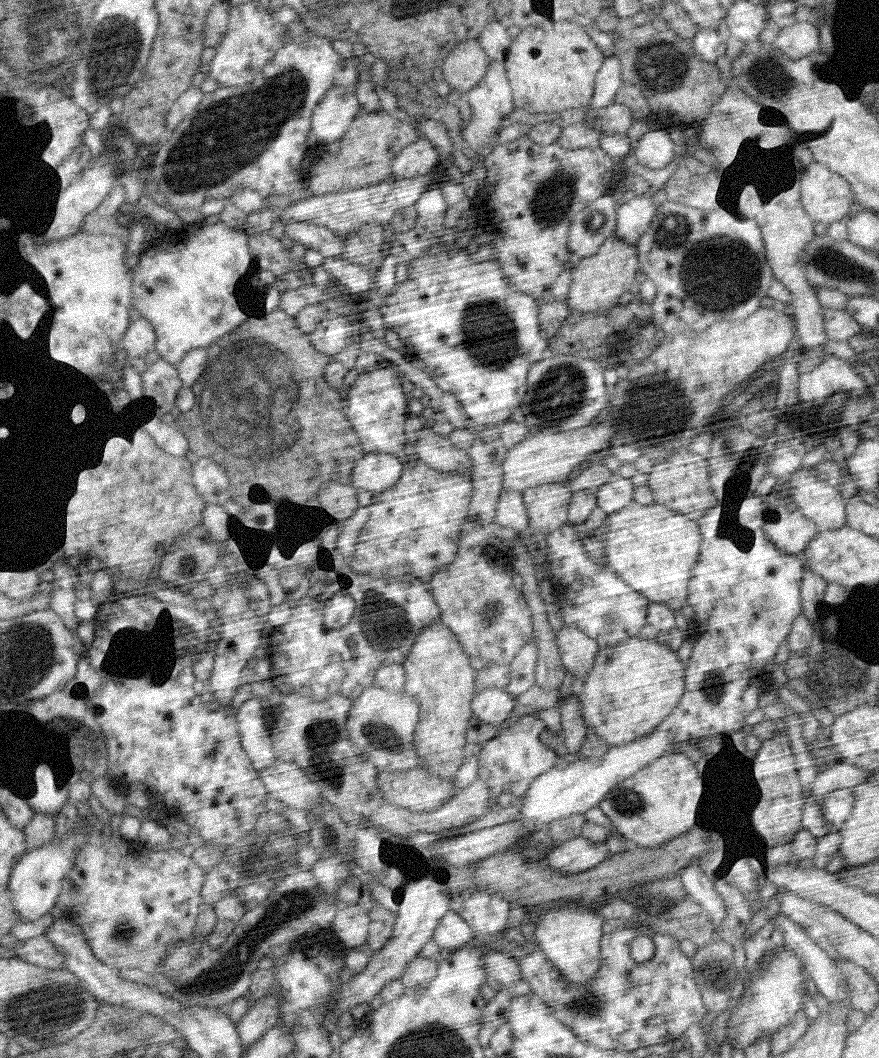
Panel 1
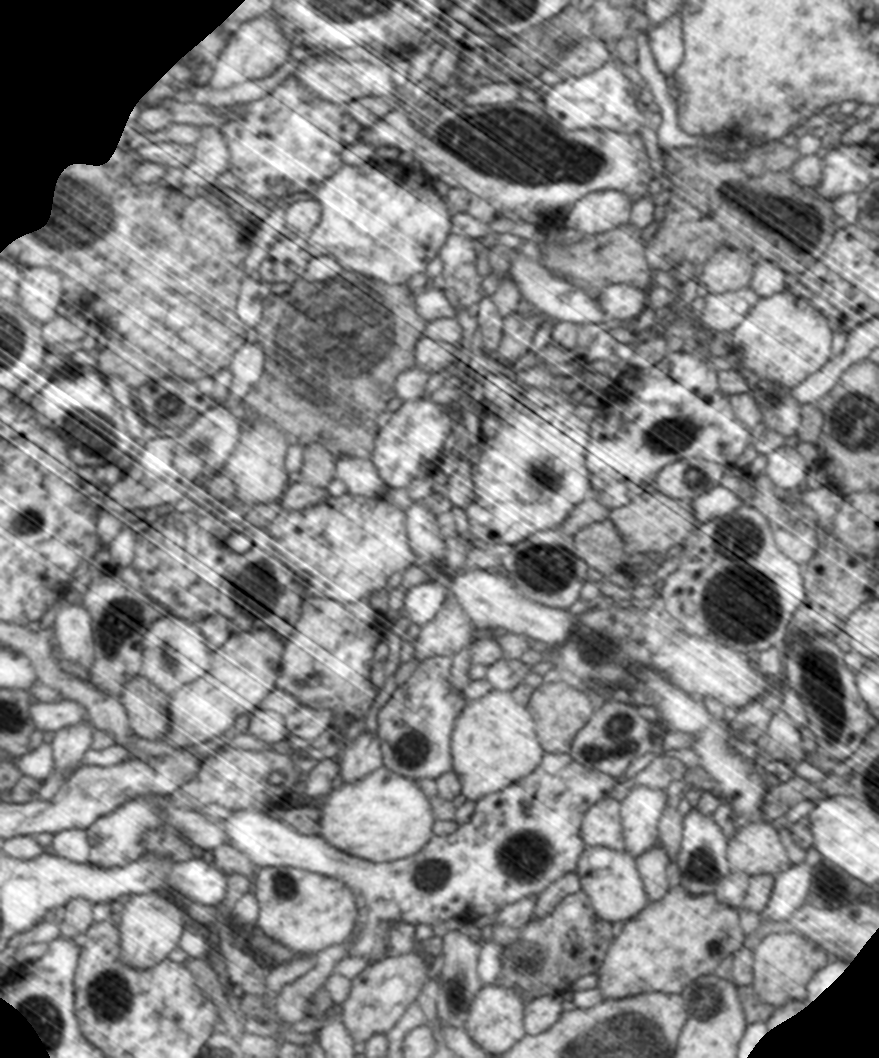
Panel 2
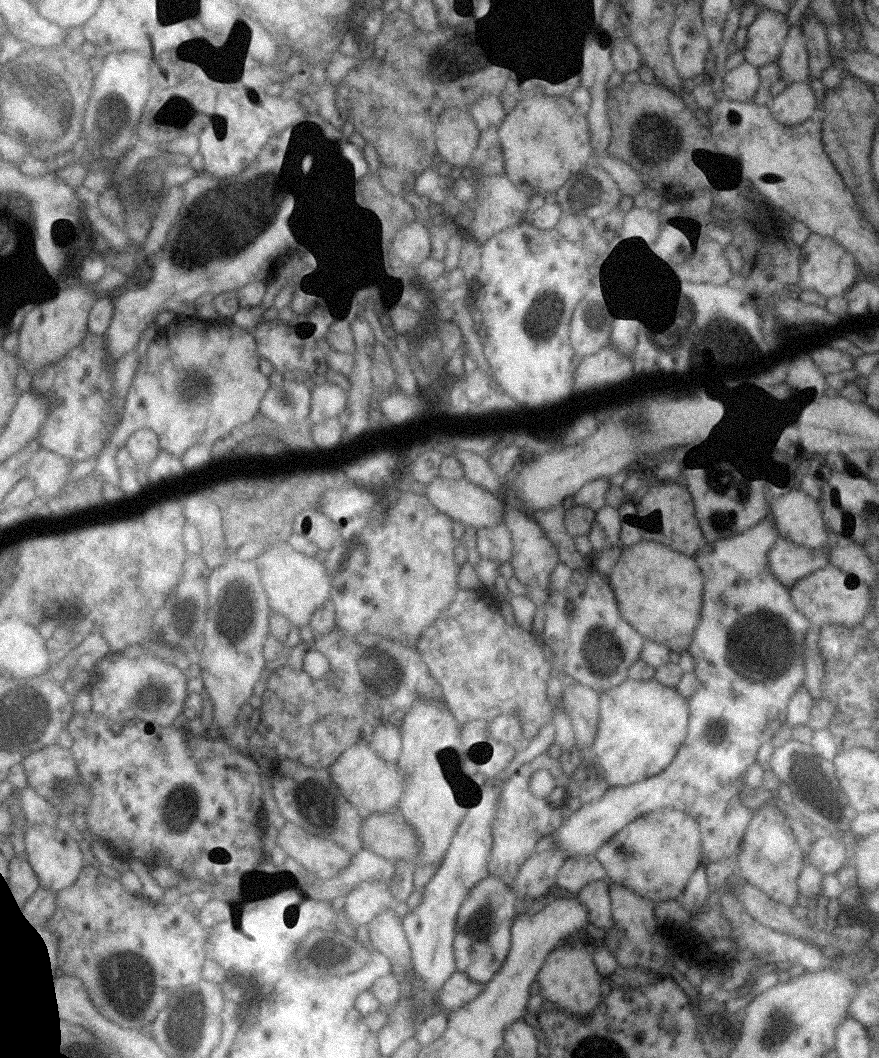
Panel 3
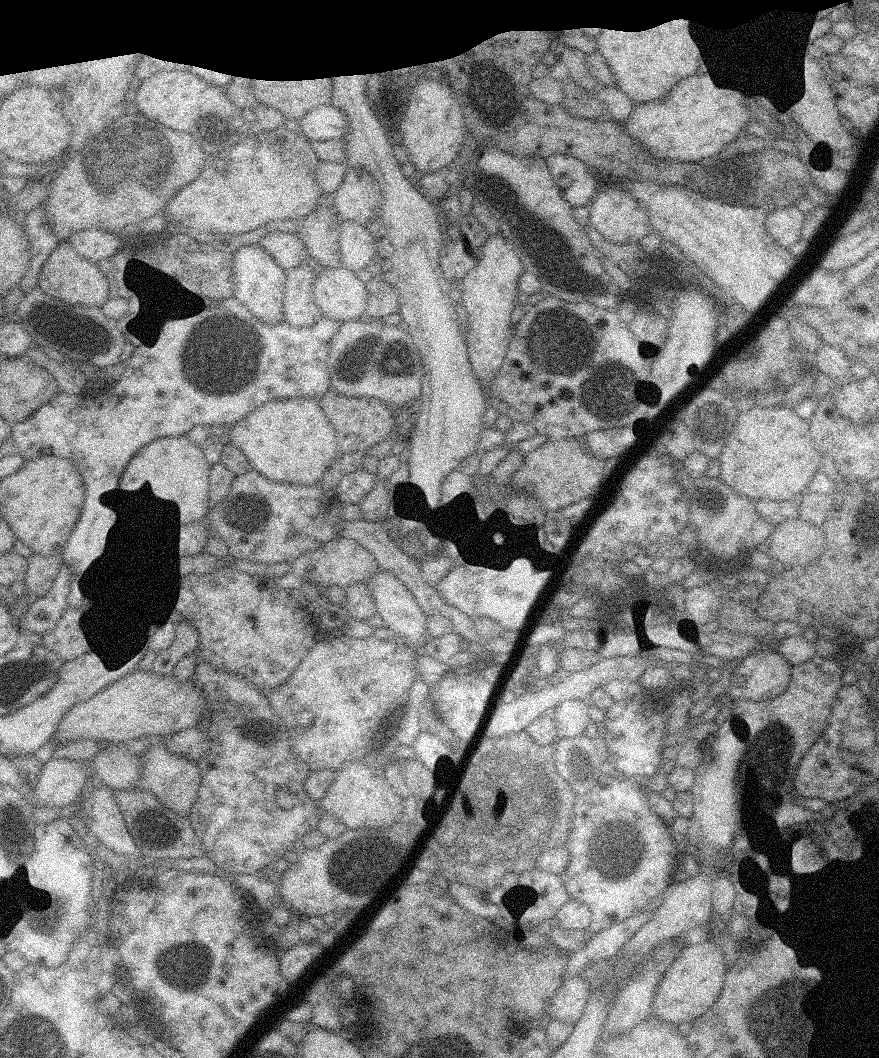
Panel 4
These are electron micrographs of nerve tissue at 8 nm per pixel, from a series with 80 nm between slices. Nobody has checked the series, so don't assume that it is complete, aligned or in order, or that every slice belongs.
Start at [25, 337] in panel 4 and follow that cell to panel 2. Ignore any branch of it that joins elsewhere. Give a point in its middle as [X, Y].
[418, 1044]

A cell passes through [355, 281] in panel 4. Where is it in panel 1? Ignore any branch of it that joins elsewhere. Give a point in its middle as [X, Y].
[822, 503]

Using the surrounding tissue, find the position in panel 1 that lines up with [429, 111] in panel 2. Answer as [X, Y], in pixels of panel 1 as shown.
[145, 178]

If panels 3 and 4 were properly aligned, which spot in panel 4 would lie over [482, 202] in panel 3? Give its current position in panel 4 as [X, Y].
[726, 529]

